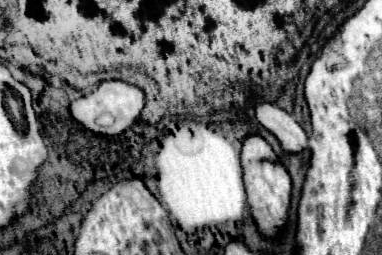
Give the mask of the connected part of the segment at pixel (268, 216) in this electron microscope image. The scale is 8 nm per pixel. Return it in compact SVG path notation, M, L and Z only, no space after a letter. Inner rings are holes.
M256 133L244 137L242 151L240 151L240 161L242 161L242 175L244 175L244 185L246 185L248 203L250 203L254 221L256 221L262 235L276 237L280 227L284 227L284 223L288 219L290 191L292 191L290 175L284 169L284 165L278 163L278 155L270 147L270 143Z

